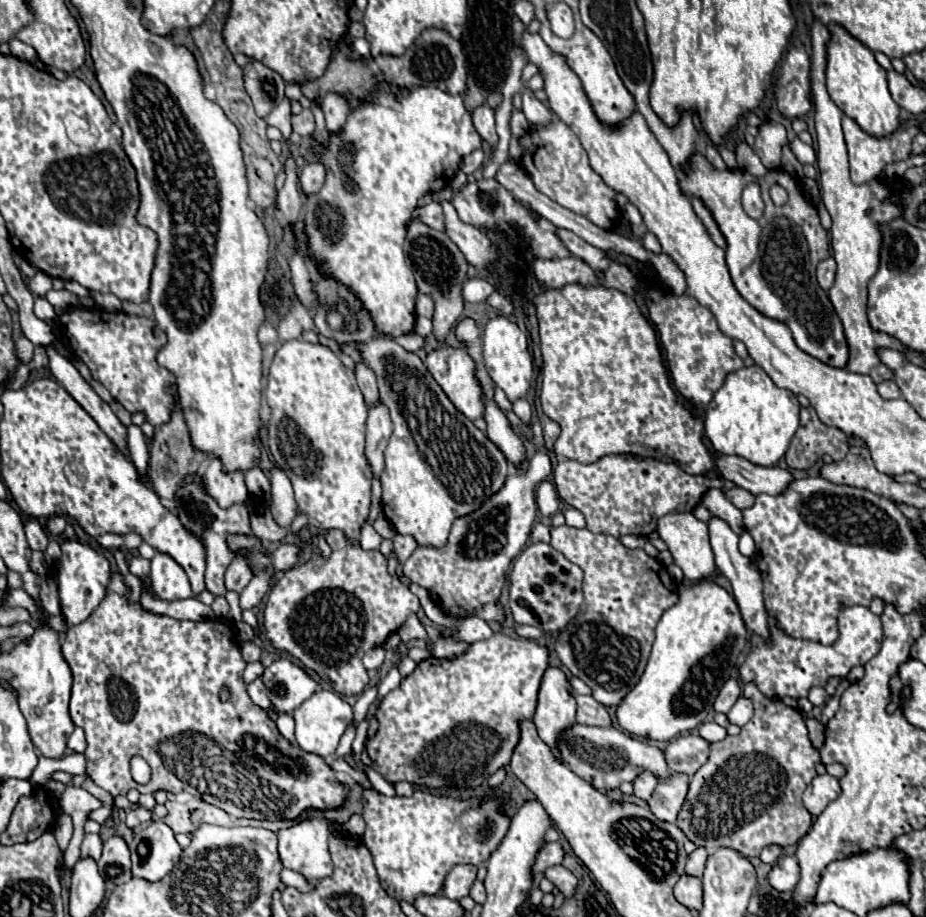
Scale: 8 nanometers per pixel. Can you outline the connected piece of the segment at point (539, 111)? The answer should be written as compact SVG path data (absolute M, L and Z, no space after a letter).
M530 89L522 93L522 111L530 123L530 127L546 127L552 121L552 113L546 105L542 105Z

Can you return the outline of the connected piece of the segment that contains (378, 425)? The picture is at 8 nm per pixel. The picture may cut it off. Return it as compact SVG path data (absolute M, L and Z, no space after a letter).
M380 403L368 411L368 431L366 431L366 459L370 461L370 469L374 477L380 477L384 469L384 449L388 445L392 433L392 421L388 409Z

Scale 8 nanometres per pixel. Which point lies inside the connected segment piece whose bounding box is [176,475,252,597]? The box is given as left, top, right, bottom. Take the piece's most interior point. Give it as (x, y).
(199, 512)

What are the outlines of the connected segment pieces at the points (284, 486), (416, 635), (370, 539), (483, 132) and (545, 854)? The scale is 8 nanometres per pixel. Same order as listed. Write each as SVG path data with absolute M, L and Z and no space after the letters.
M278 467L272 469L272 515L280 527L290 527L294 517L298 515L298 507L294 501L294 491L286 473Z
M410 615L410 617L406 619L406 623L402 625L402 629L398 629L398 635L400 635L400 641L402 641L402 643L406 643L406 641L410 641L410 639L424 640L428 645L428 651L430 653L433 651L433 641L428 638L424 627L420 625L420 621L418 621L416 615Z
M370 523L362 525L362 537L360 537L360 545L364 549L378 549L382 543L382 537L372 529Z
M488 105L474 109L472 121L474 121L474 127L480 133L480 137L490 145L490 149L494 149L494 145L498 143L498 135L494 129L494 109L490 109Z
M546 843L546 845L538 851L538 857L536 857L536 861L534 861L532 875L544 873L548 867L560 865L560 863L562 863L562 857L564 857L564 851L562 851L560 843Z

